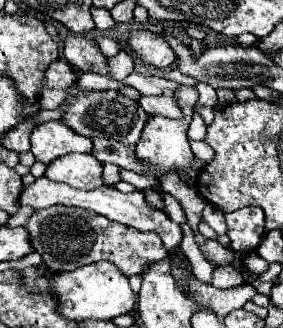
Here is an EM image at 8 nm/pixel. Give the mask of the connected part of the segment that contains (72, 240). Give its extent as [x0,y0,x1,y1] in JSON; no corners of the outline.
[26,206,168,276]

